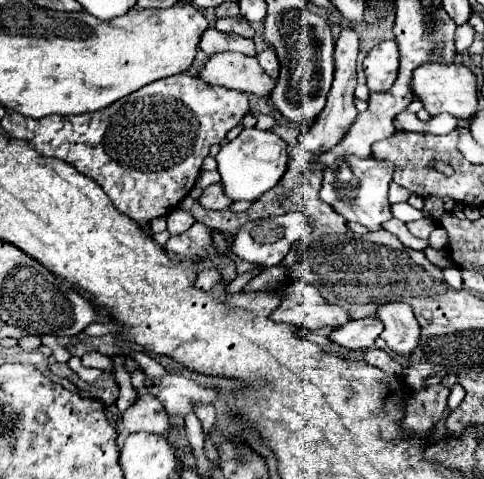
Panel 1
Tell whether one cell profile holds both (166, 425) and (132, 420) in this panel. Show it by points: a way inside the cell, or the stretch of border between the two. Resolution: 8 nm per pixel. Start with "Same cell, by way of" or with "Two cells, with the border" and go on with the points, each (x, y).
Same cell, by way of (149, 421)

